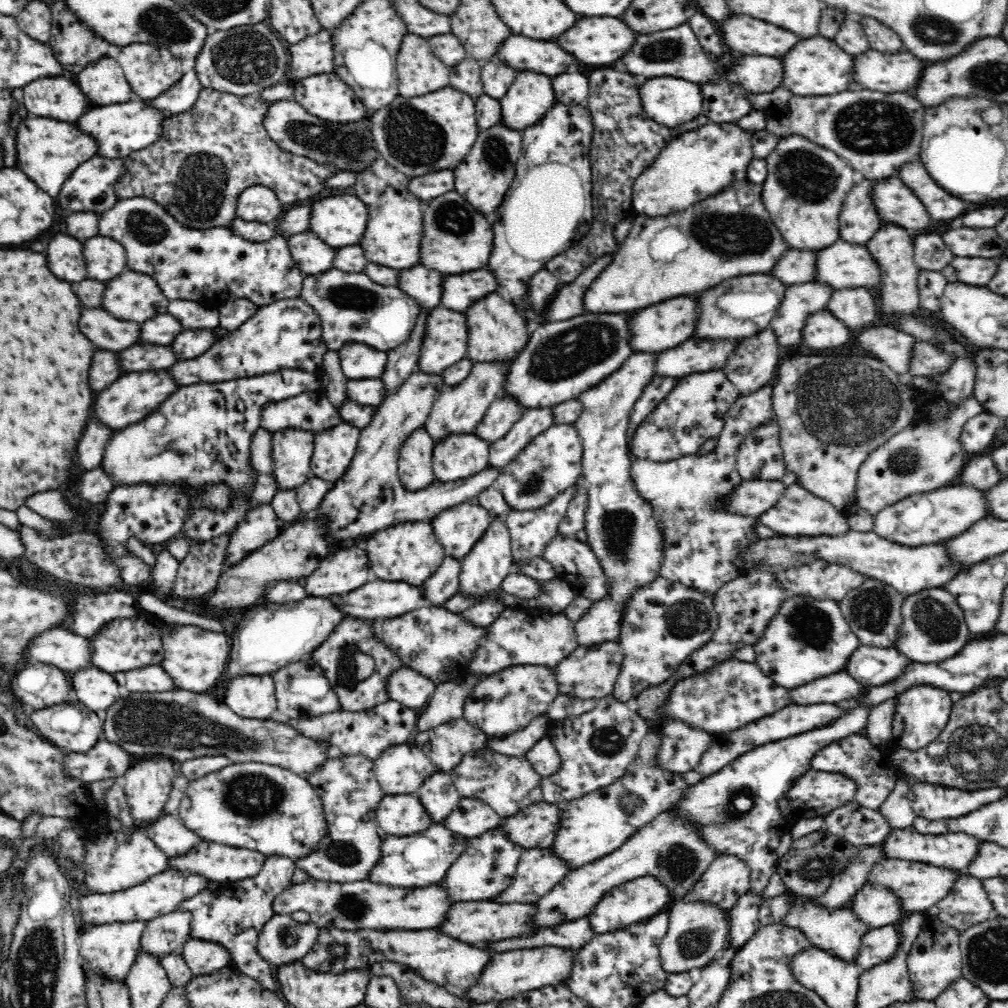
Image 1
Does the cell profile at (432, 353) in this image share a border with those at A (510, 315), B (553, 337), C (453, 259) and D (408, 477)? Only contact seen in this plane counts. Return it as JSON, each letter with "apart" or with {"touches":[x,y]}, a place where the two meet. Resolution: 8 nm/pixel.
{"A":{"touches":[467,333]},"B":"apart","C":"apart","D":"apart"}

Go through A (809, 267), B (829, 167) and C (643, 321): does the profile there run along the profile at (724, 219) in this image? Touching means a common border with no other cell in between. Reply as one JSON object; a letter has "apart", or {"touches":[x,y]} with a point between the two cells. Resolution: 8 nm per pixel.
{"A":{"touches":[777,260]},"B":{"touches":[771,218]},"C":{"touches":[663,300]}}

